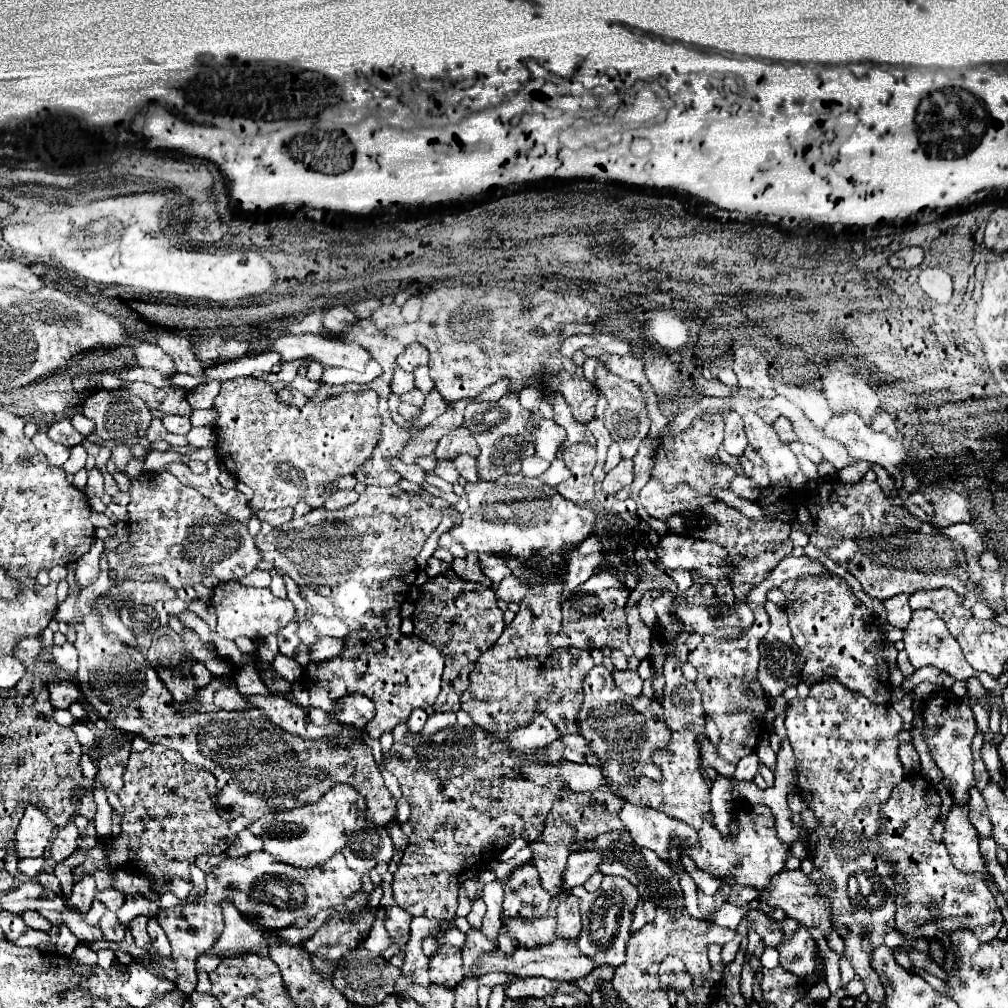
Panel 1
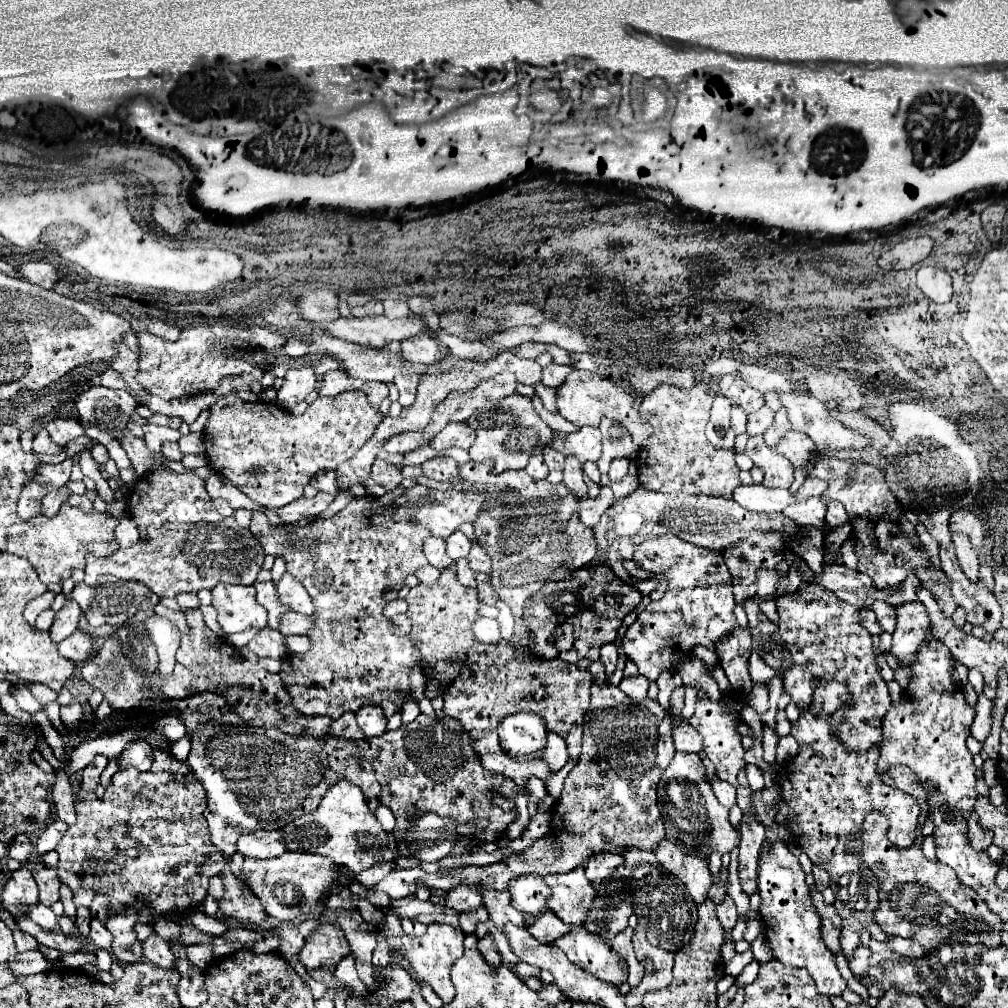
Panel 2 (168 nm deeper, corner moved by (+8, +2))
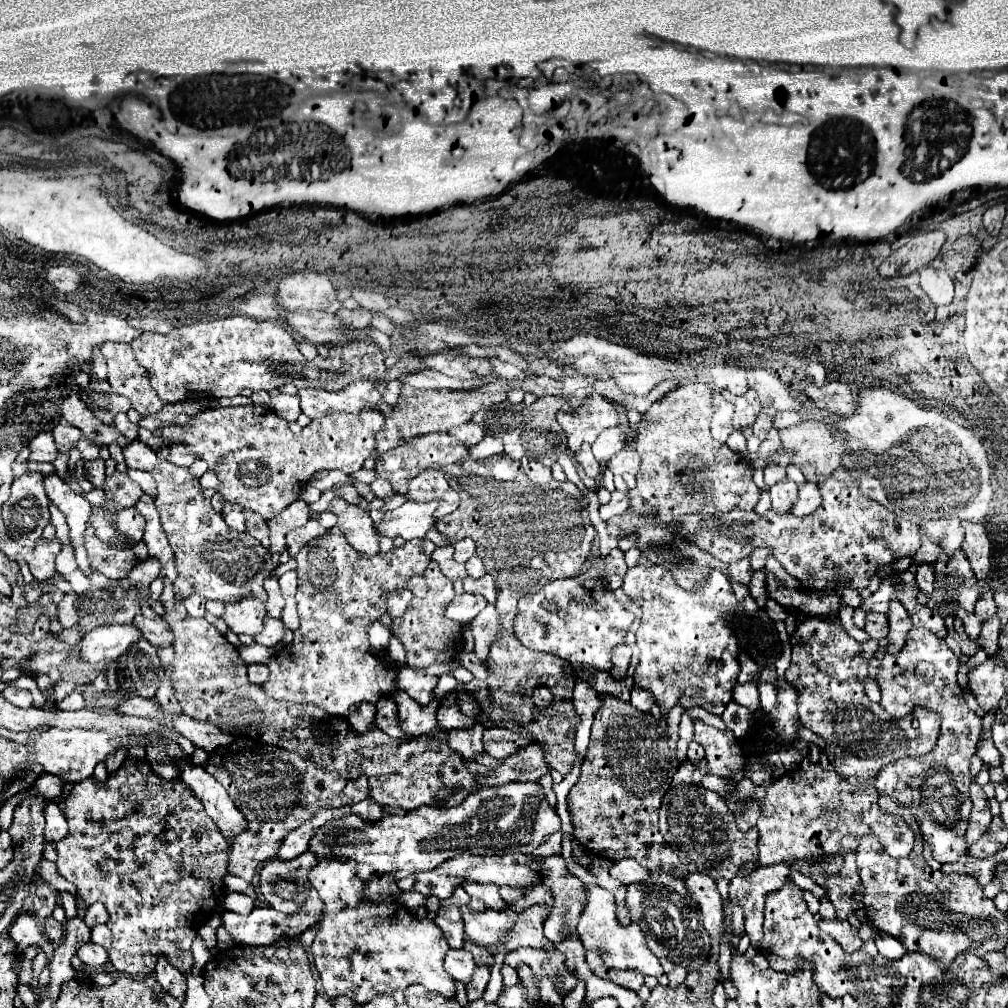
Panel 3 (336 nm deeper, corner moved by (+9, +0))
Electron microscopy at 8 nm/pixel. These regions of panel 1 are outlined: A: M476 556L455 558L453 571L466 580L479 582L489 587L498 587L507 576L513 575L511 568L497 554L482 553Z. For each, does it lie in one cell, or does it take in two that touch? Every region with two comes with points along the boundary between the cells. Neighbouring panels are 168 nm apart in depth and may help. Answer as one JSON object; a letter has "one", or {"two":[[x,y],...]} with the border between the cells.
{"A":{"two":[[479,558],[481,569],[492,582],[492,585]]}}

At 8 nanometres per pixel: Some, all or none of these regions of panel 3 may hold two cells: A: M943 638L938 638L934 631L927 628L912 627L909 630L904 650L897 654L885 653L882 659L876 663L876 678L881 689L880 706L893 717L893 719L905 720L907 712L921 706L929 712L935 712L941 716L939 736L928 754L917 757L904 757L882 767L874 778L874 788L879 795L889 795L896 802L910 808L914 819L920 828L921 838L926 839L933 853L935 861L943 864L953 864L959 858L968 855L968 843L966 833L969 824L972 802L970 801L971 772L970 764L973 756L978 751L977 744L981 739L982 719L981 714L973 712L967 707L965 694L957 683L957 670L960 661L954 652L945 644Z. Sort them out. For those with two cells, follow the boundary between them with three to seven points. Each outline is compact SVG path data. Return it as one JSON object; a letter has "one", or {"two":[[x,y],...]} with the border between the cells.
{"A":"one"}

